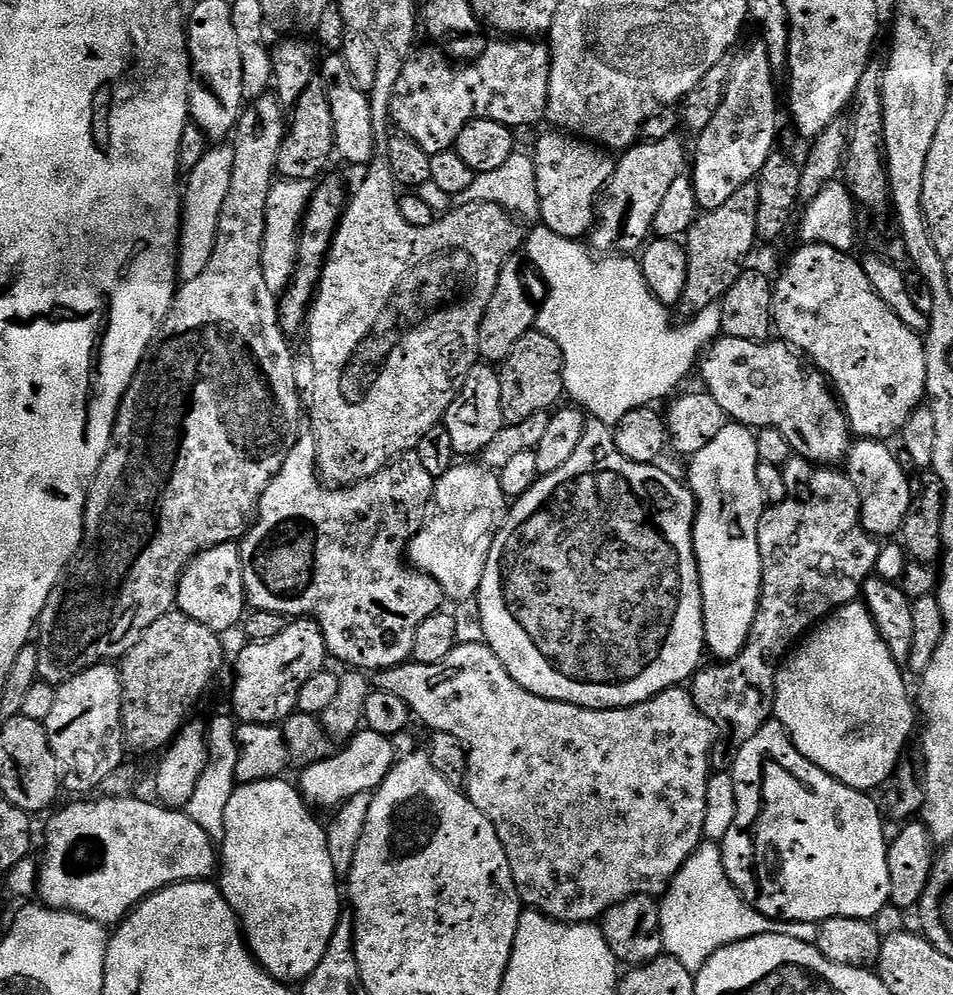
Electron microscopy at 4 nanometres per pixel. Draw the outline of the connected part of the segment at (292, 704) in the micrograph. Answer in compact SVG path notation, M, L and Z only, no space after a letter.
M296 618L285 623L282 634L270 642L248 642L236 656L231 715L241 724L280 724L297 711L298 694L314 674L325 671L330 657L315 619Z

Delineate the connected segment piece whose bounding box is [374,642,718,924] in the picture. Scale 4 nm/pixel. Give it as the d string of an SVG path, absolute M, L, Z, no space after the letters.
M484 642L477 644L457 643L456 648L450 650L450 654L446 654L446 658L442 658L442 662L434 662L433 664L405 662L398 665L397 668L381 670L375 673L374 684L379 691L394 694L394 698L402 698L402 702L406 702L406 706L411 710L413 717L415 717L417 721L421 720L421 722L428 727L428 730L454 734L454 738L458 738L458 742L462 742L462 746L468 754L468 767L462 777L463 791L466 793L468 800L474 806L478 806L478 810L482 810L482 814L486 814L486 818L490 818L490 822L494 826L494 830L498 834L502 846L506 850L506 858L510 862L510 870L514 874L514 882L516 883L516 889L518 890L521 901L523 901L529 909L538 911L544 916L549 916L551 920L560 920L564 924L596 922L603 917L604 913L609 912L614 906L621 904L623 900L629 900L632 896L663 897L664 893L668 891L669 884L672 883L674 877L682 870L684 863L700 849L701 843L705 839L704 823L708 820L708 779L712 776L712 747L715 746L716 740L718 744L718 729L716 725L713 724L710 717L706 714L702 714L702 710L698 710L692 693L687 687L677 686L668 688L664 692L659 692L654 698L650 698L646 702L635 704L629 708L580 708L576 704L567 704L561 700L547 700L541 696L534 695L533 692L527 692L522 686L518 686L518 682L514 682L514 678L510 678L510 674L502 666L502 662L492 653L487 643Z

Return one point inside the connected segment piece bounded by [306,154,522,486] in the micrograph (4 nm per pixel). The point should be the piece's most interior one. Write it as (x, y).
(396, 317)

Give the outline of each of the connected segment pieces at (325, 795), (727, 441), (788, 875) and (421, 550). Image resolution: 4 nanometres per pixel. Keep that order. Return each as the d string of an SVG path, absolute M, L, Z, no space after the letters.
M363 729L343 748L324 760L312 764L301 771L302 780L298 782L304 798L314 806L337 807L354 794L372 792L380 786L389 774L396 757L389 737L377 731Z
M735 422L725 423L722 430L718 430L714 442L709 442L707 446L702 446L698 454L691 457L688 468L687 487L692 489L692 495L696 497L696 523L692 526L692 545L696 551L696 565L700 575L700 589L702 590L702 610L704 611L704 643L707 651L712 652L717 661L732 660L738 655L745 646L748 645L748 635L756 621L756 613L760 610L760 587L762 586L762 558L760 557L760 519L766 511L766 497L762 489L759 488L758 468L760 466L760 455L758 454L758 442L756 432L751 428L745 428L743 424Z
M778 722L764 724L754 734L754 738L735 749L736 761L732 764L732 780L736 783L736 813L732 816L732 825L722 839L724 869L730 882L740 891L750 907L768 916L772 920L792 921L794 923L820 924L830 918L862 918L874 921L876 915L890 904L890 866L888 865L889 837L884 837L884 820L880 817L880 808L871 799L869 793L859 792L842 782L838 782L830 774L826 774L814 762L810 762L796 749L791 736L785 732Z
M456 462L439 473L424 524L408 544L406 553L411 567L432 576L452 602L471 600L479 593L486 562L494 554L510 507L509 497L501 494L499 475L477 464Z

